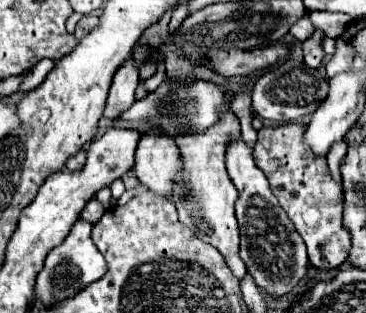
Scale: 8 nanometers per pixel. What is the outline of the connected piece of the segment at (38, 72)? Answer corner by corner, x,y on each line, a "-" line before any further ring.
49,59
39,61
39,63
27,73
27,79
23,81
23,85
19,85
19,93
27,93
27,91
35,89
37,85
41,85
51,69
53,69
53,61
49,61

